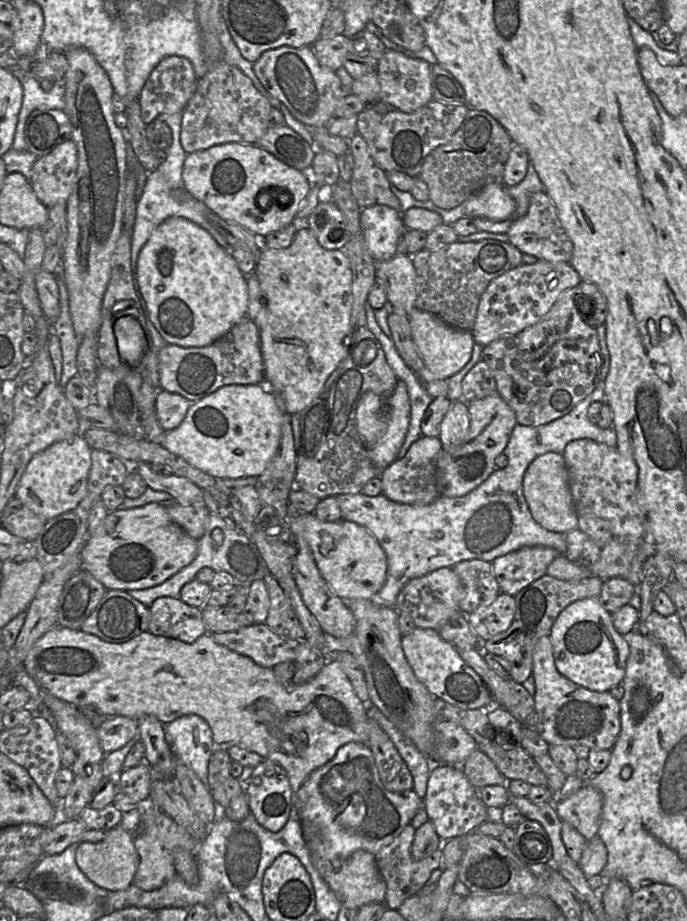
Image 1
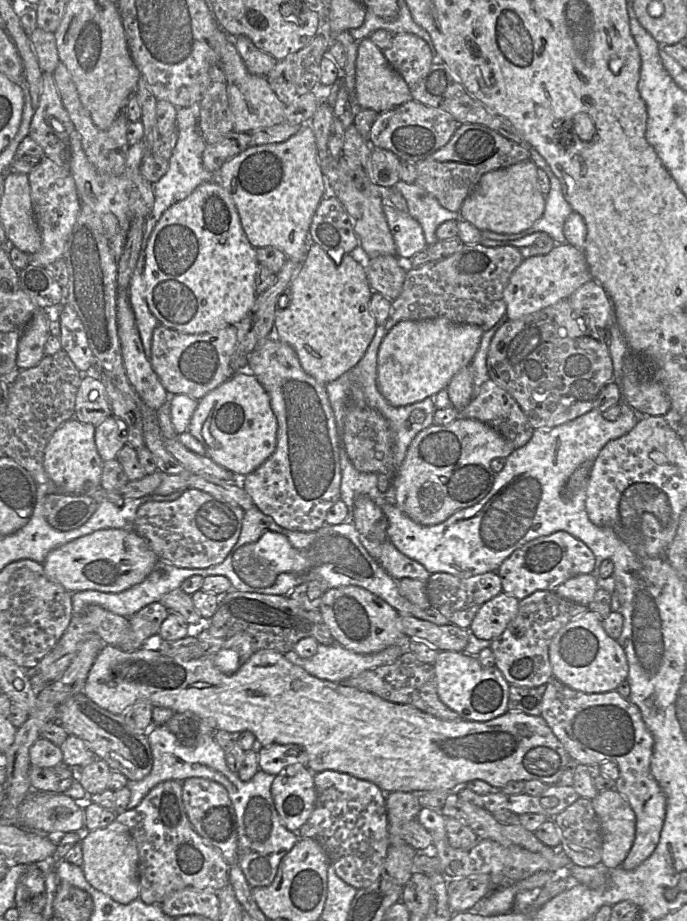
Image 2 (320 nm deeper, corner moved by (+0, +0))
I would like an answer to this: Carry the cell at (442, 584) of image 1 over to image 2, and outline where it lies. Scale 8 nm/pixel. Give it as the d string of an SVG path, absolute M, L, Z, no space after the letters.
M389 539L382 544L381 556L377 562L397 581L412 578L427 582L431 576L423 565L402 554Z

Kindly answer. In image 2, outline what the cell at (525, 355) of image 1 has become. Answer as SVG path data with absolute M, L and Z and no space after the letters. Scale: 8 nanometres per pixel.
M568 299L560 300L555 304L519 319L506 319L506 321L498 328L490 343L487 355L488 374L490 379L506 390L518 403L534 429L547 429L564 424L595 409L597 407L597 401L601 391L607 383L613 380L612 359L609 353L608 341L605 338L603 331L604 330L600 330L596 327L591 317L584 313L577 313L570 305Z

